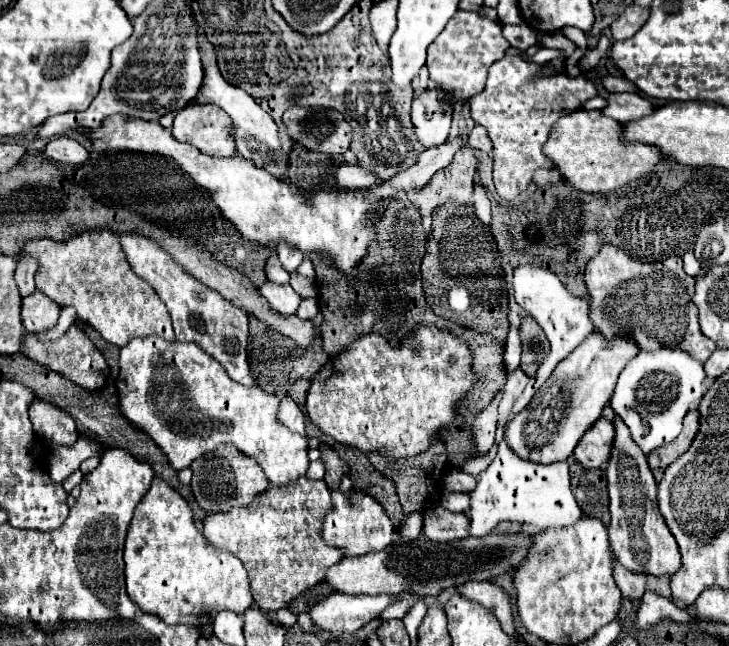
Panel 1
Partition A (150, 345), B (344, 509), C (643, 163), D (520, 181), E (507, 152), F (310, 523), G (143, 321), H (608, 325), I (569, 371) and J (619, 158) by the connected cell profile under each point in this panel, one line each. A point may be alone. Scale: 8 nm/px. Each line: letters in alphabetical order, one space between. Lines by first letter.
A
B
C J
D E
F
G
H
I

